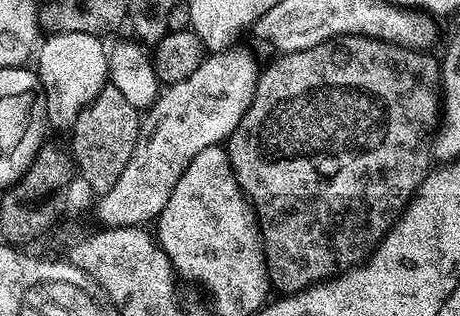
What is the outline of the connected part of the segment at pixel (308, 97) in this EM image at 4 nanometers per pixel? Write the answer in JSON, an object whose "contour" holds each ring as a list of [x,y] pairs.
{"contour":[[[341,34],[338,38],[329,38],[326,42],[316,44],[307,50],[297,50],[291,54],[279,53],[278,59],[271,64],[270,67],[263,69],[258,76],[256,84],[256,92],[254,99],[250,102],[250,107],[244,112],[244,116],[240,120],[240,124],[236,124],[236,128],[230,133],[228,141],[225,143],[224,149],[230,156],[230,166],[234,169],[234,178],[240,184],[243,194],[254,207],[254,217],[258,219],[258,228],[262,236],[262,251],[266,257],[266,276],[270,280],[270,285],[277,293],[282,296],[299,294],[302,290],[307,290],[310,287],[317,286],[319,283],[328,283],[331,279],[336,279],[339,276],[346,274],[347,271],[352,271],[361,266],[366,260],[378,249],[386,234],[390,229],[398,223],[398,219],[402,217],[406,206],[414,199],[418,193],[422,183],[426,180],[426,175],[431,173],[432,166],[432,143],[434,135],[440,125],[440,107],[442,105],[442,68],[437,57],[433,58],[433,53],[424,50],[413,50],[404,46],[397,46],[391,42],[385,42],[379,38],[369,38],[368,36],[360,36],[359,34]]]}

